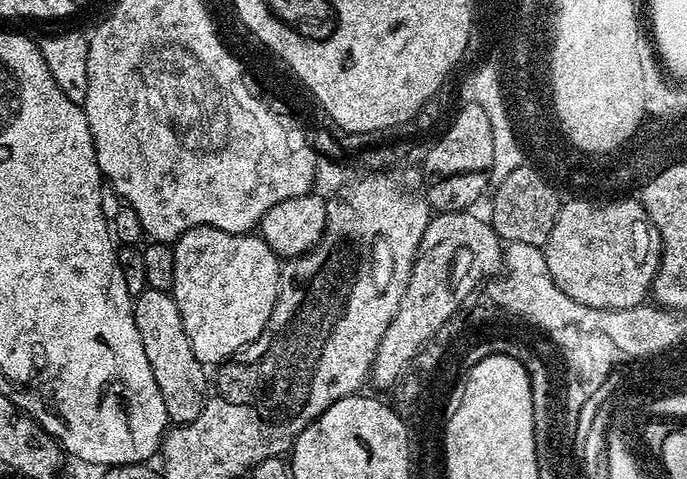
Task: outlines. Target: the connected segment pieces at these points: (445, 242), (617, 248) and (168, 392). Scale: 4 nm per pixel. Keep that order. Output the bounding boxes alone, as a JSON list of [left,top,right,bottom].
[[370,210,504,388],[544,204,660,308],[132,288,210,425]]

